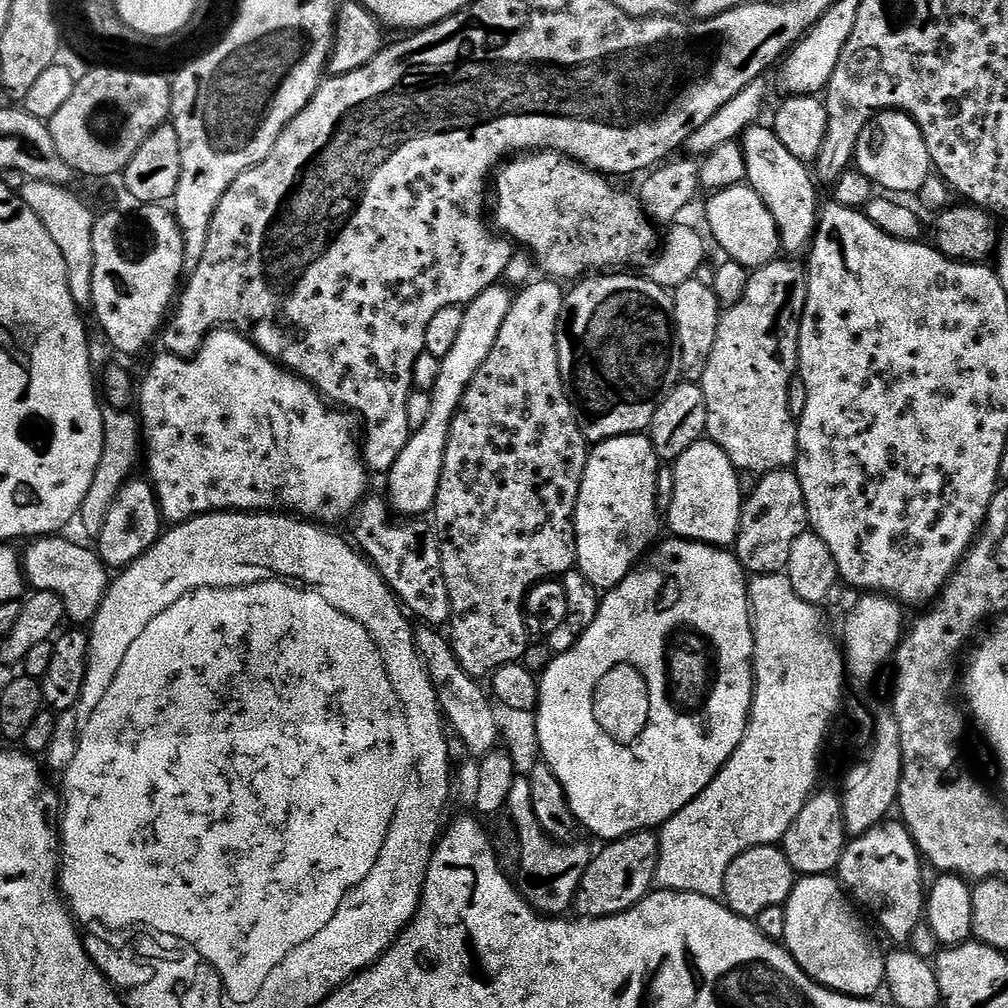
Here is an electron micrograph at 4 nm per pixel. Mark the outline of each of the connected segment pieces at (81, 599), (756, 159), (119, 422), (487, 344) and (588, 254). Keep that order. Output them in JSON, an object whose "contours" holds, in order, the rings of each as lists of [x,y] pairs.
{"contours":[[[[53,534],[33,539],[29,543],[32,545],[22,552],[24,578],[29,589],[37,592],[52,591],[60,597],[65,606],[65,617],[76,623],[73,625],[84,626],[95,618],[104,601],[110,583],[110,572],[91,547],[83,548],[66,537],[64,534]]],[[[764,122],[754,123],[745,129],[738,143],[744,151],[747,187],[753,188],[758,198],[762,198],[766,210],[770,210],[780,235],[781,249],[789,257],[799,257],[799,252],[803,253],[811,245],[822,211],[822,200],[816,197],[818,184],[809,165],[794,158],[794,154],[782,146],[775,127],[768,125],[767,128]]],[[[103,407],[103,450],[98,470],[95,471],[94,482],[83,506],[80,507],[78,518],[90,539],[96,540],[104,526],[106,514],[113,504],[119,490],[131,479],[133,468],[138,460],[138,452],[142,450],[142,426],[139,417],[127,409]]],[[[499,284],[488,287],[471,303],[465,305],[464,314],[455,327],[456,340],[450,352],[441,359],[436,384],[429,392],[430,409],[425,425],[409,435],[405,449],[387,473],[387,495],[395,513],[406,518],[418,518],[427,515],[435,507],[438,486],[441,484],[442,462],[445,461],[446,442],[449,440],[448,425],[452,424],[456,417],[458,406],[461,405],[474,374],[486,362],[494,348],[513,299],[511,289]]],[[[551,150],[520,154],[507,163],[494,176],[495,227],[527,252],[535,267],[544,271],[541,273],[545,277],[557,282],[576,282],[601,270],[624,270],[627,264],[643,265],[657,251],[657,225],[648,219],[648,213],[644,211],[639,199],[633,193],[631,196],[624,188],[615,188],[612,185],[615,183],[609,177],[585,168],[571,156],[563,156]]]]}

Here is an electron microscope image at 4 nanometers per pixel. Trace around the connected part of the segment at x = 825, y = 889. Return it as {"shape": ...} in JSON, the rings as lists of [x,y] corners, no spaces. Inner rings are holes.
{"shape":[[[835,875],[800,876],[792,887],[787,904],[783,905],[786,914],[786,934],[782,944],[788,953],[799,962],[800,969],[818,981],[819,984],[834,992],[842,992],[846,996],[872,998],[879,988],[885,987],[884,962],[885,953],[872,940],[864,937],[864,924],[852,913],[853,905],[846,895],[839,879]]]}

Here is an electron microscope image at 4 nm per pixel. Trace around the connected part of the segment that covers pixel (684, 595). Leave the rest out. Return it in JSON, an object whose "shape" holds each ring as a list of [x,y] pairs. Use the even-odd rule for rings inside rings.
{"shape":[[[668,538],[658,548],[643,561],[642,566],[633,570],[623,582],[601,599],[594,622],[581,634],[579,642],[570,650],[553,655],[544,677],[540,676],[538,680],[540,705],[535,706],[534,713],[540,743],[539,759],[548,765],[554,778],[562,782],[562,790],[566,794],[570,810],[576,816],[577,825],[581,829],[589,828],[594,835],[601,836],[601,841],[604,842],[620,840],[631,832],[659,829],[695,796],[702,794],[702,790],[710,786],[724,763],[732,757],[734,750],[738,750],[744,731],[748,729],[748,718],[752,714],[756,643],[752,637],[753,614],[749,607],[750,586],[747,580],[749,577],[743,563],[723,547],[697,544],[694,540]]]}

